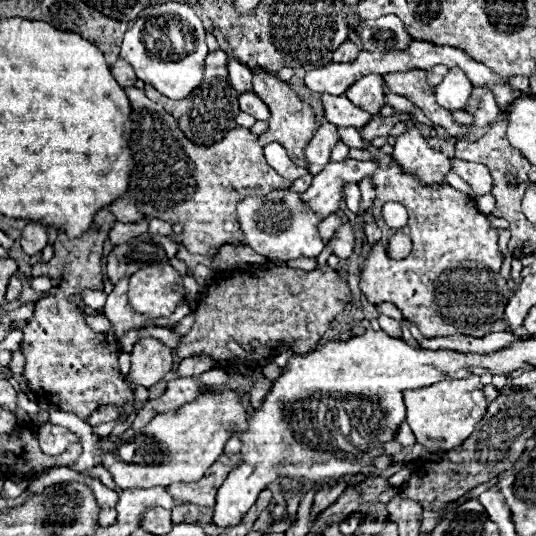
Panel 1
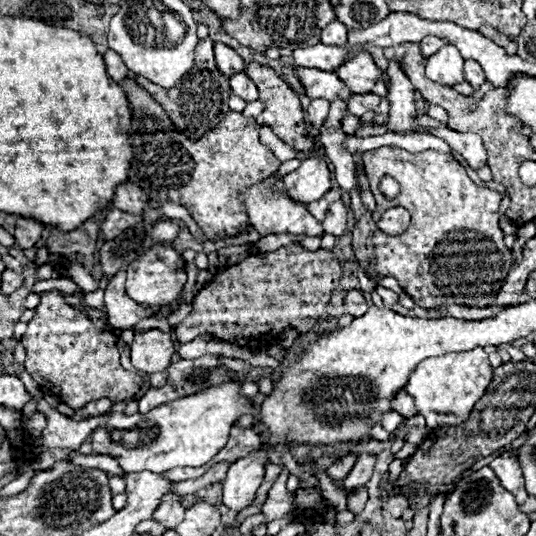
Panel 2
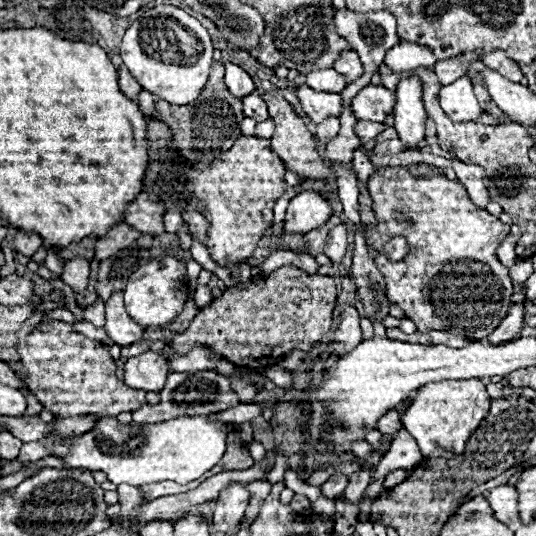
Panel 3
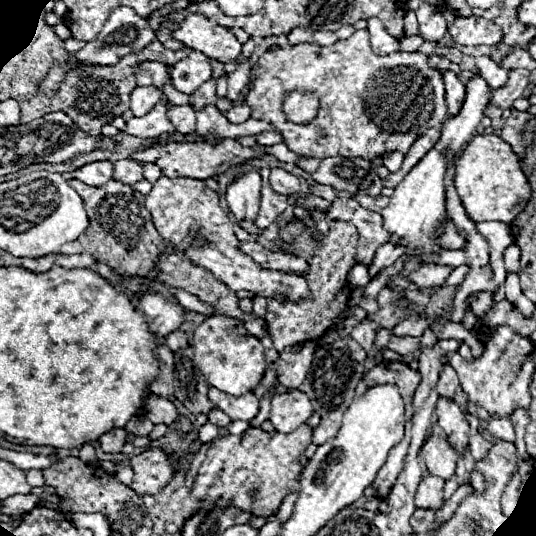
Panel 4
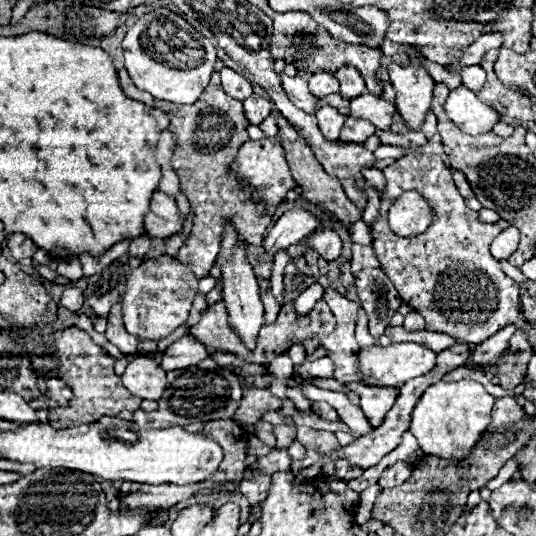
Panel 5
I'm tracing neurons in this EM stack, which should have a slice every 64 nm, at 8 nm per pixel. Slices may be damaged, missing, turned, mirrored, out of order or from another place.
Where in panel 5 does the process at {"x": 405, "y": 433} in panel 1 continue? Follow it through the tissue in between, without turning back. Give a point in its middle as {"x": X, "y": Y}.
{"x": 376, "y": 402}

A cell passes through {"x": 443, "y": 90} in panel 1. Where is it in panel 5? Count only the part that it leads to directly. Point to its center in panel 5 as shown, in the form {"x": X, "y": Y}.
{"x": 463, "y": 108}

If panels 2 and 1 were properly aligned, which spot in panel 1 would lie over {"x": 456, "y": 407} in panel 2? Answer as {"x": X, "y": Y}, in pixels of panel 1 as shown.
{"x": 450, "y": 436}

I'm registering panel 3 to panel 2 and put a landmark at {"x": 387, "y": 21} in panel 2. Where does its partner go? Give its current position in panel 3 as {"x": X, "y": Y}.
{"x": 400, "y": 47}

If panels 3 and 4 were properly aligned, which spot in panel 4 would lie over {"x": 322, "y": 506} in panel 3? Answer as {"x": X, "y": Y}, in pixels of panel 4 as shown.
{"x": 496, "y": 336}

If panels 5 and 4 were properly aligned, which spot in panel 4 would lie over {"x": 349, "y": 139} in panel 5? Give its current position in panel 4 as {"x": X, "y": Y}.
{"x": 205, "y": 110}

